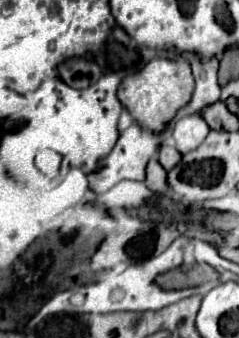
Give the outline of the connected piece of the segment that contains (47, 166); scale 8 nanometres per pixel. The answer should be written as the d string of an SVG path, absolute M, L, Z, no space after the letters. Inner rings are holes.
M44 149L44 151L38 151L36 153L36 159L34 159L36 167L50 179L56 179L60 175L60 165L62 165L62 155L52 151L52 149Z

